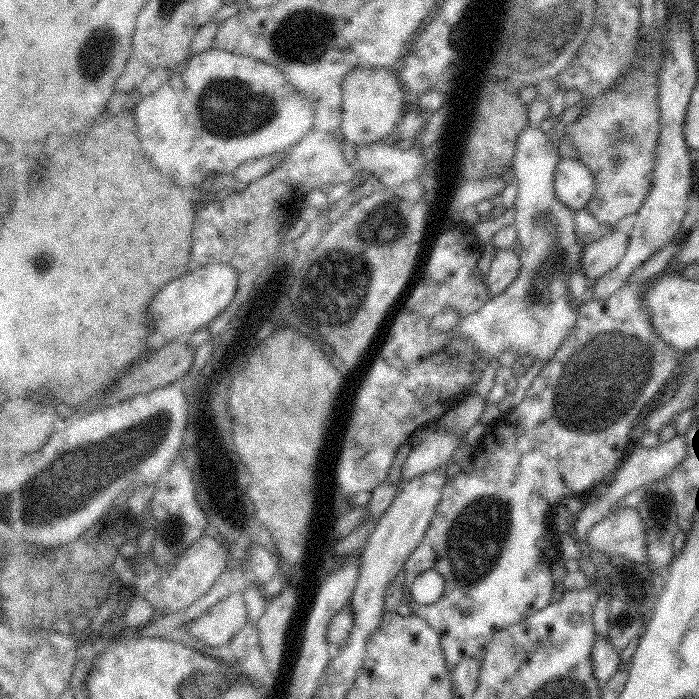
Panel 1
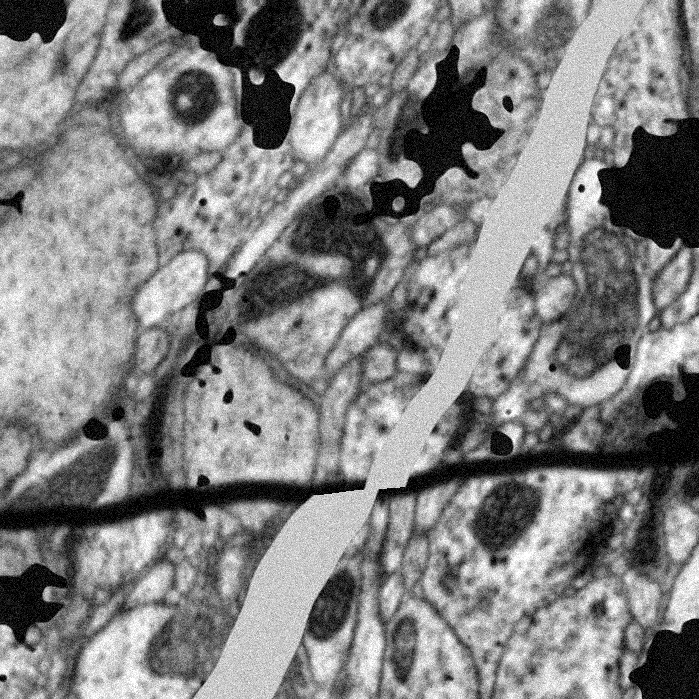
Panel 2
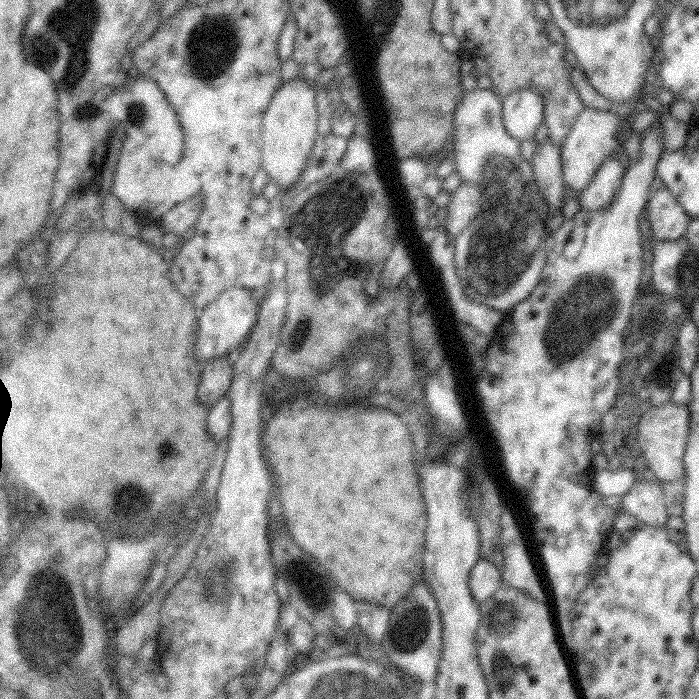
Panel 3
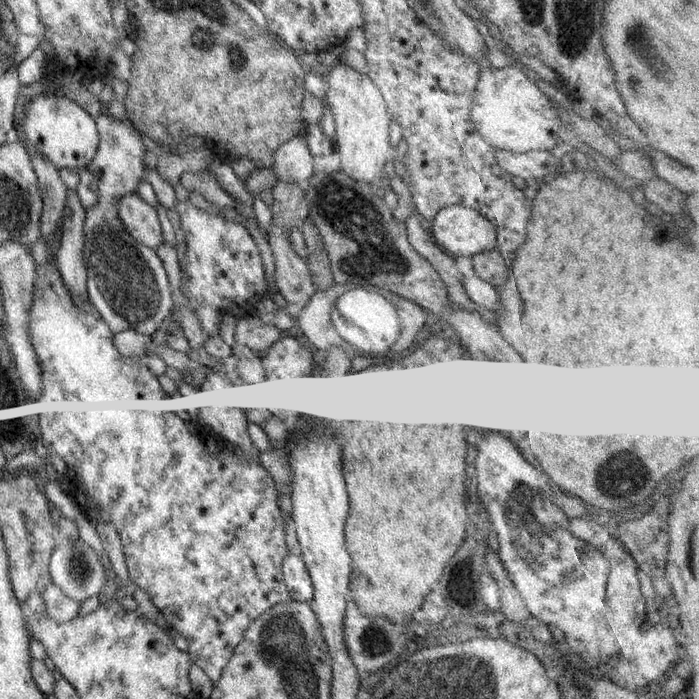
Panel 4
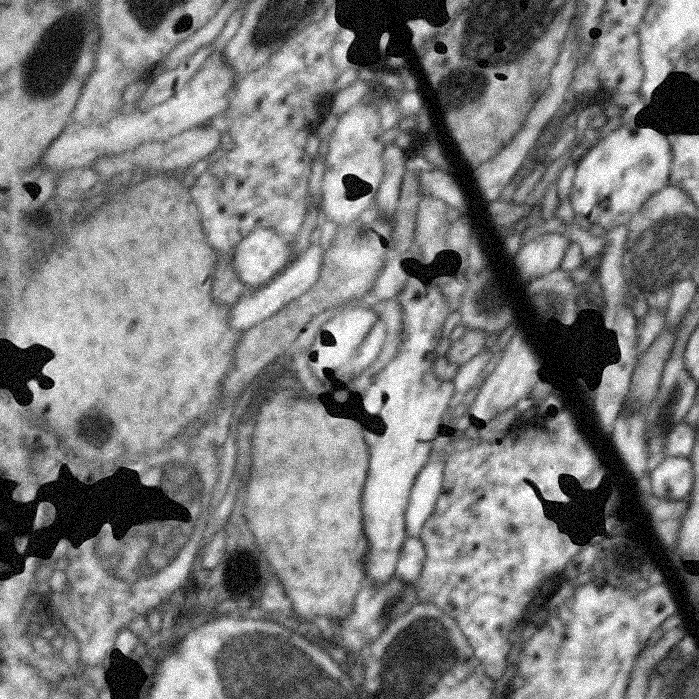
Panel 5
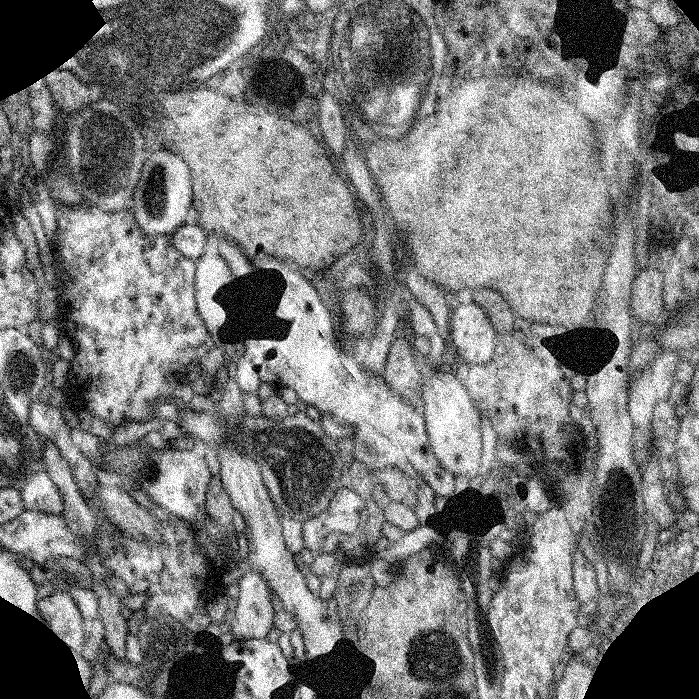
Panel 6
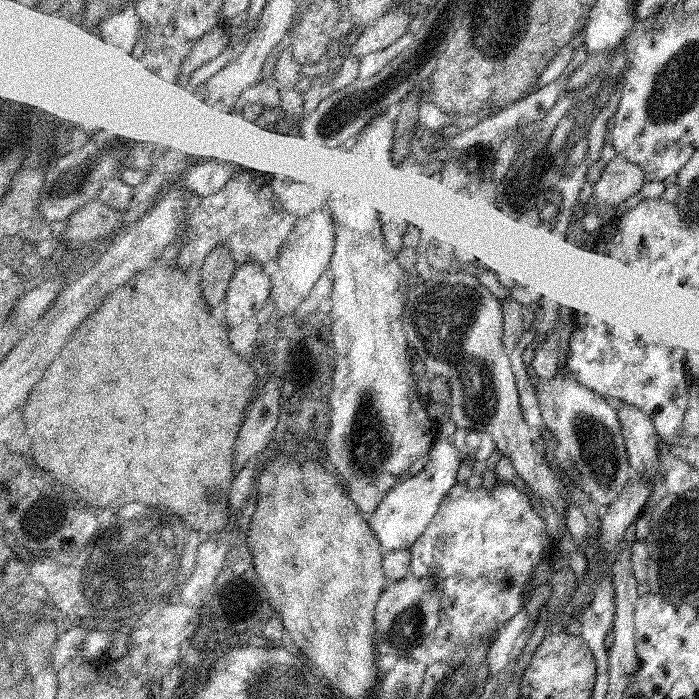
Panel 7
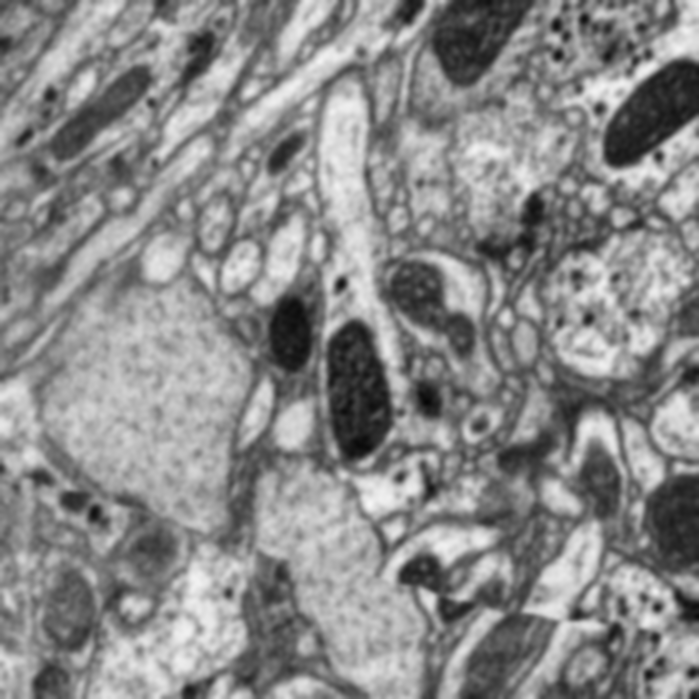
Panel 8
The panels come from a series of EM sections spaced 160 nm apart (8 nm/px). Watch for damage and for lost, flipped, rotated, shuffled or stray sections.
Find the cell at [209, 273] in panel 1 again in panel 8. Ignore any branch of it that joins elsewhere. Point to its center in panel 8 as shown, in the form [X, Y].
[243, 263]

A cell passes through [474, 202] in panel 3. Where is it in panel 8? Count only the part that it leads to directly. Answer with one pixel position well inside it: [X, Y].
[600, 199]

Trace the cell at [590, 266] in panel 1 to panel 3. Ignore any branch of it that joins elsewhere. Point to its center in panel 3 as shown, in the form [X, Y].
[595, 139]

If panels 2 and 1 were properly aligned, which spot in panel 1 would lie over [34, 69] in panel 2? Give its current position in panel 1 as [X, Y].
[62, 76]

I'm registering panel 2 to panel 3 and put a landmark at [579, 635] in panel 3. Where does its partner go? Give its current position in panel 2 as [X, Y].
[507, 664]

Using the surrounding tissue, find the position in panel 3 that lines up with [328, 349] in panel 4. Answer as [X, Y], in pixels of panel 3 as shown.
[413, 378]

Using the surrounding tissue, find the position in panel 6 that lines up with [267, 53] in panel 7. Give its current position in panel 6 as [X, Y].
[593, 495]

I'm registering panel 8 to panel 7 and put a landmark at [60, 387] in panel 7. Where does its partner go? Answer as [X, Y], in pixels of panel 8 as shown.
[52, 352]

